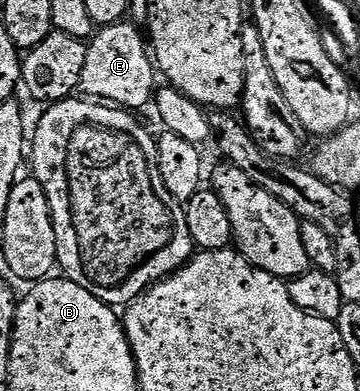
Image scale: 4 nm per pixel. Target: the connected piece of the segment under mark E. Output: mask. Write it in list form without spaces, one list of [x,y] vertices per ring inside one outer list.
[[[119,22],[107,24],[97,29],[96,35],[89,41],[88,58],[84,64],[82,75],[81,91],[87,97],[97,98],[102,102],[109,102],[117,107],[127,110],[139,110],[146,103],[153,101],[156,96],[156,83],[154,84],[154,72],[156,64],[152,59],[151,49],[148,47],[148,40],[142,37],[139,25],[134,22]]]

